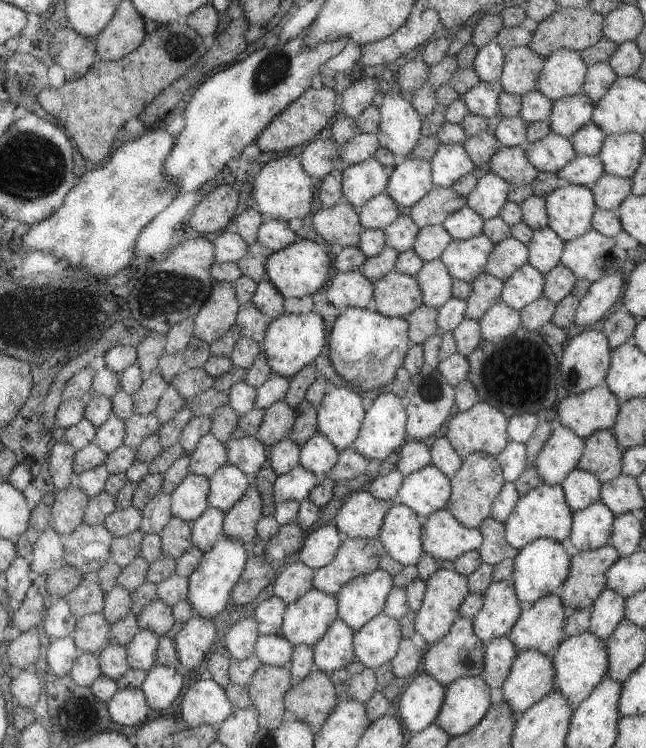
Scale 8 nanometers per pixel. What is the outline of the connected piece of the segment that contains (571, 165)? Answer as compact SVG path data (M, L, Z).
M575 155L561 170L556 172L557 178L569 184L581 185L590 189L592 184L603 173L602 162L595 155Z

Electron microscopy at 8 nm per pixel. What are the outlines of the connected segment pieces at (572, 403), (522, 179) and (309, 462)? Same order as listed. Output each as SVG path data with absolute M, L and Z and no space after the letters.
M605 383L579 394L569 393L555 408L555 423L586 439L597 429L609 429L618 414L619 401Z
M524 145L499 147L489 161L487 168L509 184L511 189L529 185L537 176L538 170L526 159Z
M318 431L301 447L298 466L315 476L322 476L337 462L339 451Z

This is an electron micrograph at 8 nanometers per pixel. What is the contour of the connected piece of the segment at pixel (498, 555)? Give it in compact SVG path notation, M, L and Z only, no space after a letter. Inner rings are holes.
M488 517L477 529L482 541L475 551L481 563L494 565L503 559L513 560L518 550L505 542L503 523Z

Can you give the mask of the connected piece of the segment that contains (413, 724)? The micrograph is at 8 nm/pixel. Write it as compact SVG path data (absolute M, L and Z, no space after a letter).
M421 671L410 677L407 686L400 692L399 720L405 730L419 732L434 722L442 705L445 687Z

